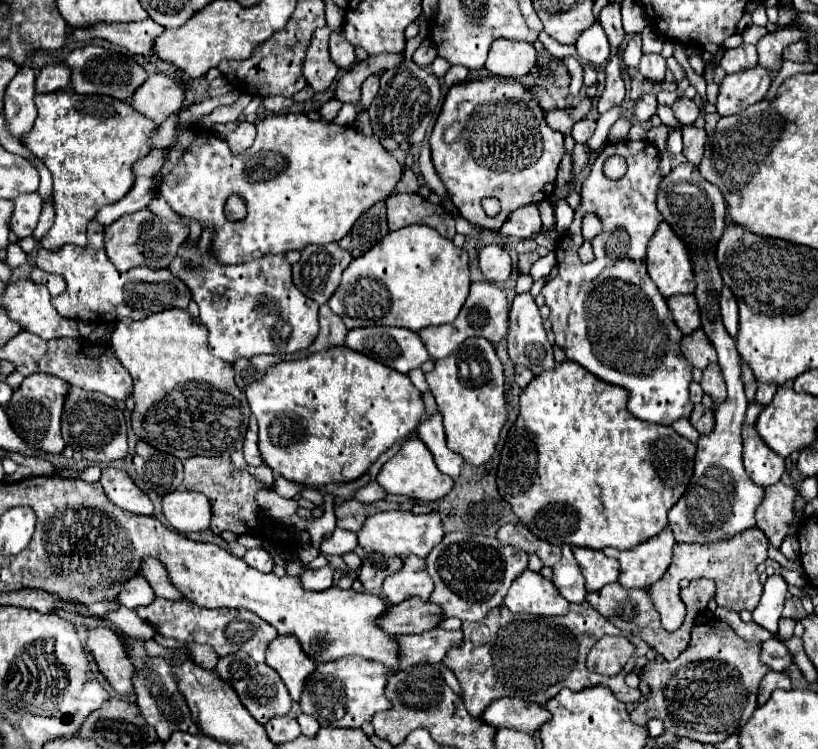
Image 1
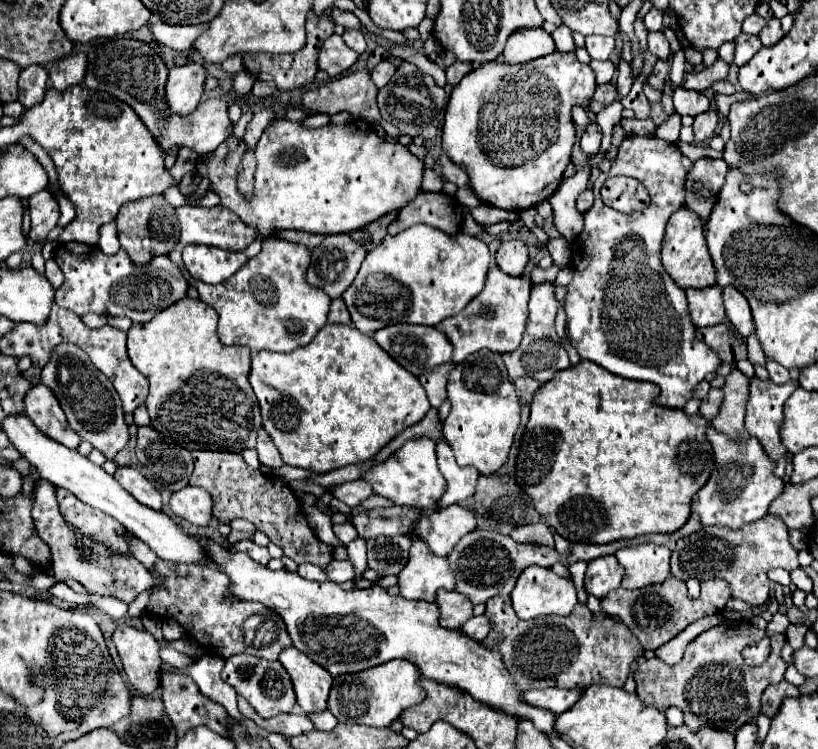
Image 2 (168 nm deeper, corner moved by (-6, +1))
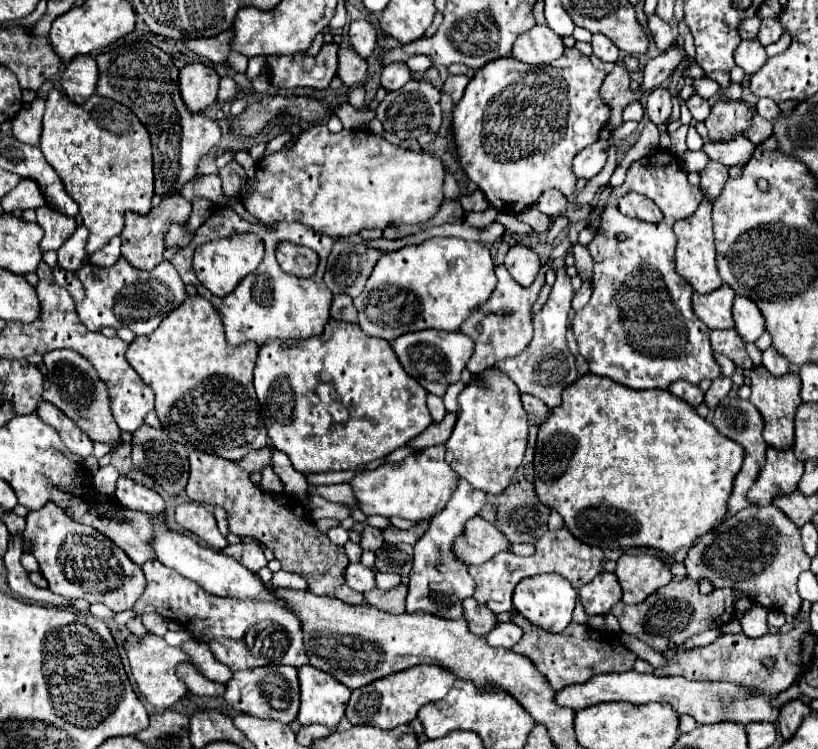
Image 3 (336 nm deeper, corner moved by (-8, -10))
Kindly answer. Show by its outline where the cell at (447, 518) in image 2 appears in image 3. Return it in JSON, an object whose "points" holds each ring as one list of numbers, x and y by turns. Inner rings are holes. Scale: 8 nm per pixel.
{"points":[[482,517,470,519,466,523,466,531,462,539,456,539,454,545,458,559,470,565,484,563,492,555,508,549,510,549,510,541,506,539,506,535,502,535,502,531,498,531,492,523,484,521]]}

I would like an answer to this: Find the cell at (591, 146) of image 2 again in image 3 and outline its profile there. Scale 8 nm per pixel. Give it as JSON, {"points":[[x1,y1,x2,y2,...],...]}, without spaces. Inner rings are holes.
{"points":[[596,141,594,145,582,149,574,161,572,161,572,171,576,177,580,179,592,179,594,175,598,175,608,159,608,149,610,149,610,141]]}

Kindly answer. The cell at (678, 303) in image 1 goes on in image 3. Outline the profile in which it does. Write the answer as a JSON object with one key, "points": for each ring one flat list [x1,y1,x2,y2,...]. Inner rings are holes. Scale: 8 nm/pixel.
{"points":[[726,283,722,287,718,287,718,291,712,291,710,295,698,295,694,293,694,313,710,327,710,329,734,329,734,319,732,319,732,303,734,303,734,289,726,287]]}

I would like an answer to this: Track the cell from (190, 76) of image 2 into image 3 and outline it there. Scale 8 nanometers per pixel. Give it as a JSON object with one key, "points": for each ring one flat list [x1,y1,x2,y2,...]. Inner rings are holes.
{"points":[[200,61,188,63,184,69,180,69,180,91,188,109,200,113,212,105,216,101,218,81,218,73]]}

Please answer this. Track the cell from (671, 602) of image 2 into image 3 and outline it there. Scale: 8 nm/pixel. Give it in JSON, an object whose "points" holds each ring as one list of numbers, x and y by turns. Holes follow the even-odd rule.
{"points":[[690,577,686,579,672,579,666,587,652,593,646,601,638,605,626,605,618,603,612,613,618,617,620,627,624,633,636,635,638,639,652,645,656,651,666,651,668,641,676,641,682,645,686,639,690,639,696,633,702,633,706,629,720,627,722,623,730,621,734,615,734,593,726,589,716,589,710,595,702,595,698,591,698,583]]}

